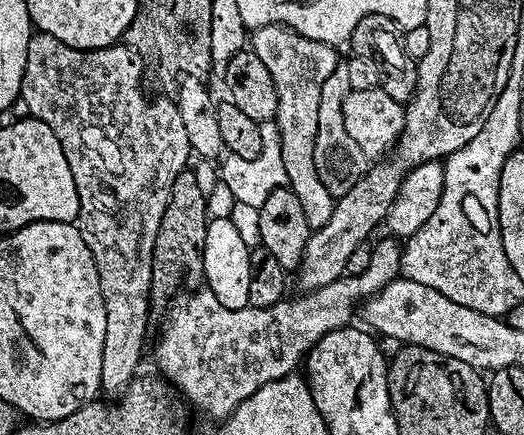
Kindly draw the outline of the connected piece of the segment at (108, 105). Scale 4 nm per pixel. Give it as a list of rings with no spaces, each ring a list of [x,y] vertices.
[[[33,32],[28,50],[26,51],[26,71],[22,79],[20,97],[26,99],[31,116],[36,117],[62,143],[62,151],[66,155],[66,163],[70,163],[70,175],[74,175],[74,187],[78,187],[78,199],[80,200],[80,216],[78,228],[82,239],[86,239],[86,247],[90,247],[90,255],[94,255],[94,263],[98,267],[98,279],[102,287],[102,299],[106,307],[106,339],[102,339],[102,379],[100,380],[100,393],[105,398],[116,399],[121,393],[128,390],[131,381],[137,380],[136,368],[144,357],[144,336],[148,333],[148,305],[152,296],[152,252],[154,251],[154,239],[158,235],[158,223],[162,223],[162,211],[166,211],[166,203],[170,199],[170,191],[174,187],[174,179],[183,169],[189,168],[190,150],[186,139],[186,126],[182,124],[182,115],[178,115],[178,107],[175,100],[160,97],[157,101],[147,101],[144,98],[144,73],[146,66],[143,57],[134,49],[129,49],[123,43],[117,43],[105,49],[75,49],[62,39],[54,39],[49,33]]]

